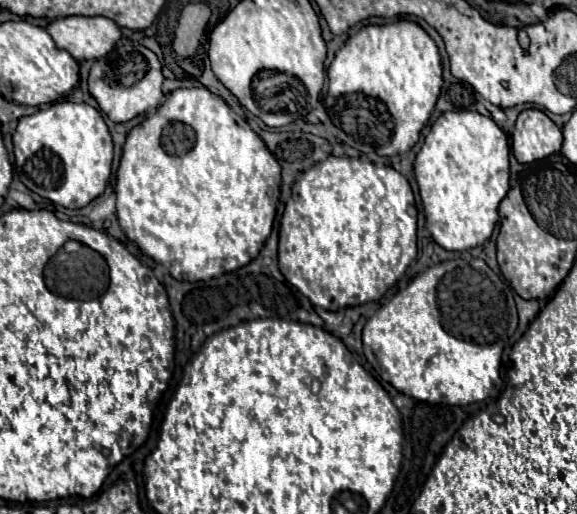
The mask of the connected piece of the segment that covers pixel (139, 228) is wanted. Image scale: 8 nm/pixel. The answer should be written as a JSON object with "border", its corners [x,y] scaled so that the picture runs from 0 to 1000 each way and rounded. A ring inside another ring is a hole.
{"border":[[[331,169],[331,173],[307,173],[300,177],[289,196],[272,212],[269,224],[255,228],[244,243],[231,247],[220,263],[220,274],[213,282],[213,302],[210,302],[210,321],[203,333],[203,360],[199,360],[199,379],[203,379],[203,426],[210,446],[217,449],[217,457],[237,473],[244,481],[248,492],[255,492],[258,500],[265,500],[272,512],[286,516],[293,523],[293,531],[303,543],[321,543],[321,547],[359,547],[369,539],[380,539],[386,531],[407,527],[421,516],[428,516],[435,504],[442,504],[456,481],[456,473],[463,469],[470,442],[473,442],[473,426],[477,426],[477,403],[484,391],[484,364],[487,364],[487,325],[480,317],[480,309],[466,298],[466,290],[459,286],[459,278],[452,274],[452,267],[432,247],[432,243],[414,243],[404,228],[400,228],[400,212],[393,208],[393,200],[380,189],[369,185],[366,177],[359,177],[355,169]],[[296,235],[317,235],[324,239],[338,263],[341,263],[341,282],[334,282],[331,290],[321,290],[317,302],[293,302],[282,286],[279,286],[279,255],[282,247]]]}

